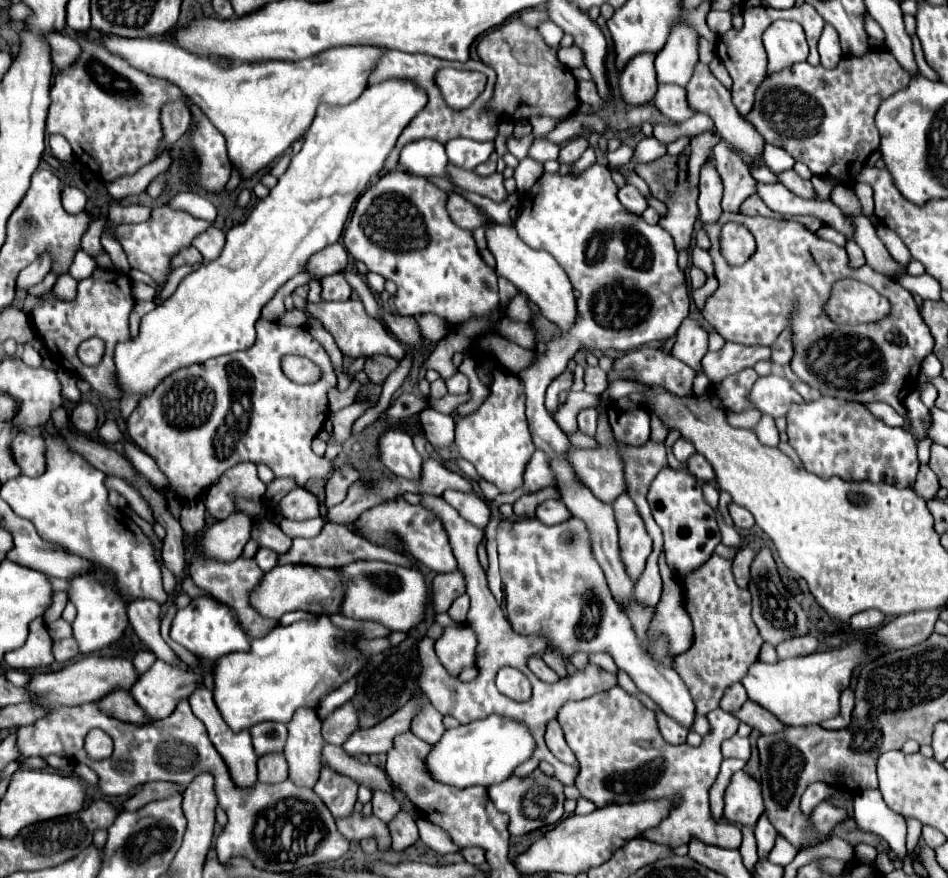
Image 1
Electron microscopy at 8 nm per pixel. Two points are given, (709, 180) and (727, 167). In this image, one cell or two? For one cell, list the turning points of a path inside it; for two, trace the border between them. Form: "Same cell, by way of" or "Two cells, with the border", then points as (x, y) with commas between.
Two cells, with the border (711, 160), (712, 162), (714, 162), (716, 170), (718, 171), (718, 174), (720, 175), (723, 184), (723, 196), (721, 199), (721, 207), (723, 213)

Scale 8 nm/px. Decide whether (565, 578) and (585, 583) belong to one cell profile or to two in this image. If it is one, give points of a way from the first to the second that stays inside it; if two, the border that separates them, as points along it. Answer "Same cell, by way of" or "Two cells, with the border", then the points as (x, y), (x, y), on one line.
Same cell, by way of (572, 591)

